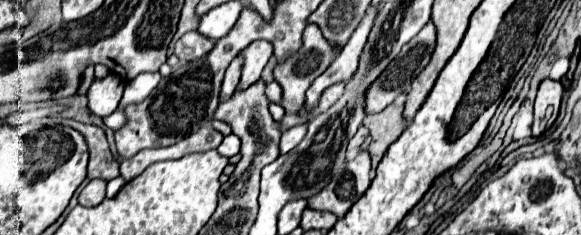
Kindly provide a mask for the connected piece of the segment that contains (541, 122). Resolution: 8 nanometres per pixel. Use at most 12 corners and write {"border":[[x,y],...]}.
{"border":[[544,80],[534,102],[532,134],[540,138],[556,120],[564,86]]}

